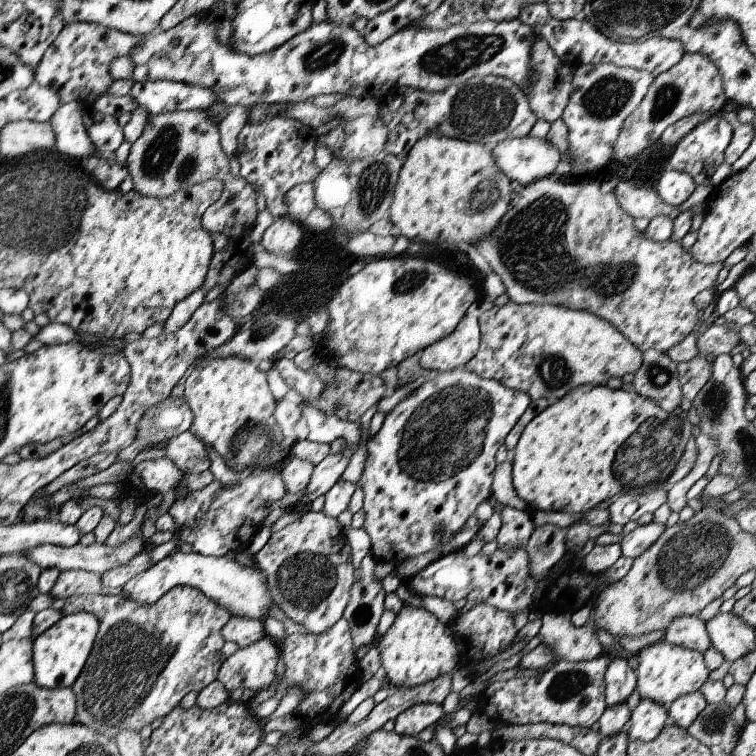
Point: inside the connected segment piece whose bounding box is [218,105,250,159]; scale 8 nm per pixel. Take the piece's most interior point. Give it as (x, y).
(237, 116)

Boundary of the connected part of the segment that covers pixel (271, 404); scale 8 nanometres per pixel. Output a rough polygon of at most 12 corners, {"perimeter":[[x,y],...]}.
{"perimeter":[[203,358],[186,378],[192,432],[237,472],[287,439],[259,363]]}

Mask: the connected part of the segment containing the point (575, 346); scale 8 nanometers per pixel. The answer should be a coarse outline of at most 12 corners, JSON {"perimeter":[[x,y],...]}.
{"perimeter":[[509,301],[466,370],[535,401],[628,379],[643,353],[587,310]]}

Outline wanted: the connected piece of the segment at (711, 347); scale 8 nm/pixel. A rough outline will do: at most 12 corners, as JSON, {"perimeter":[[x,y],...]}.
{"perimeter":[[712,324],[697,337],[698,354],[714,359],[741,342],[733,325]]}

